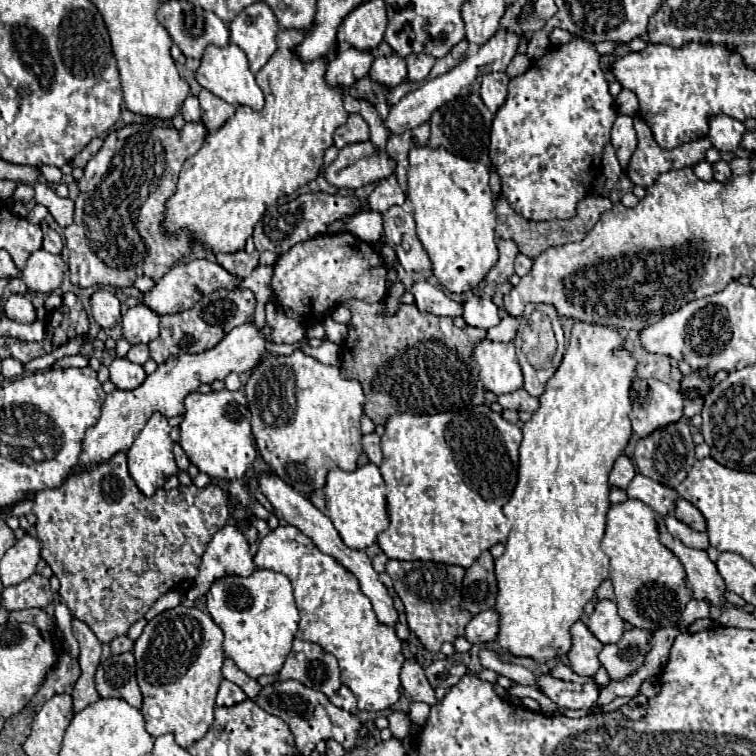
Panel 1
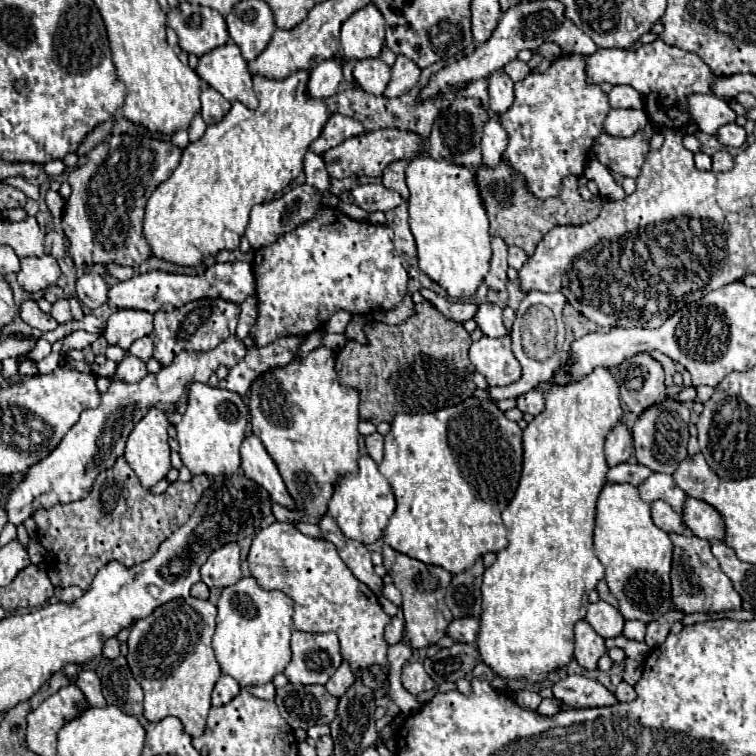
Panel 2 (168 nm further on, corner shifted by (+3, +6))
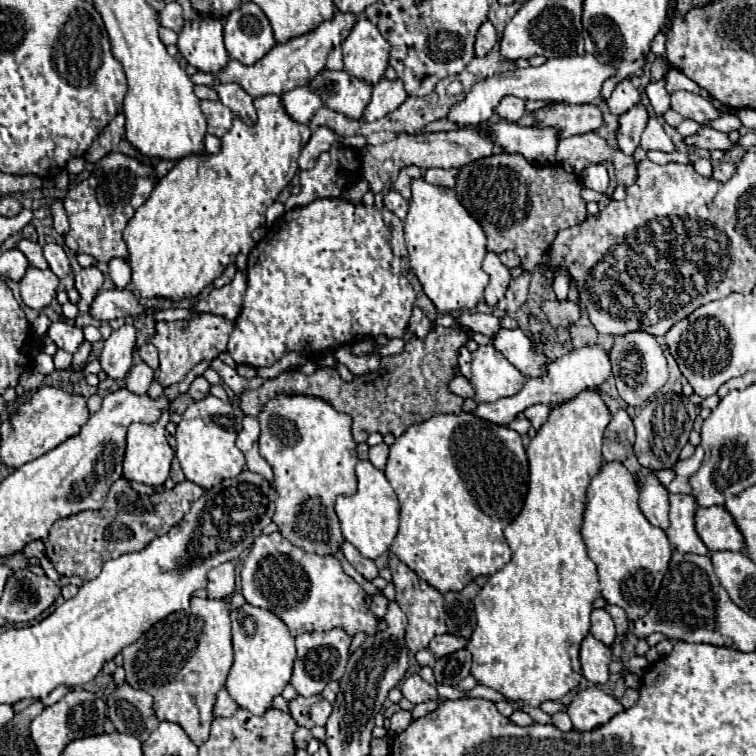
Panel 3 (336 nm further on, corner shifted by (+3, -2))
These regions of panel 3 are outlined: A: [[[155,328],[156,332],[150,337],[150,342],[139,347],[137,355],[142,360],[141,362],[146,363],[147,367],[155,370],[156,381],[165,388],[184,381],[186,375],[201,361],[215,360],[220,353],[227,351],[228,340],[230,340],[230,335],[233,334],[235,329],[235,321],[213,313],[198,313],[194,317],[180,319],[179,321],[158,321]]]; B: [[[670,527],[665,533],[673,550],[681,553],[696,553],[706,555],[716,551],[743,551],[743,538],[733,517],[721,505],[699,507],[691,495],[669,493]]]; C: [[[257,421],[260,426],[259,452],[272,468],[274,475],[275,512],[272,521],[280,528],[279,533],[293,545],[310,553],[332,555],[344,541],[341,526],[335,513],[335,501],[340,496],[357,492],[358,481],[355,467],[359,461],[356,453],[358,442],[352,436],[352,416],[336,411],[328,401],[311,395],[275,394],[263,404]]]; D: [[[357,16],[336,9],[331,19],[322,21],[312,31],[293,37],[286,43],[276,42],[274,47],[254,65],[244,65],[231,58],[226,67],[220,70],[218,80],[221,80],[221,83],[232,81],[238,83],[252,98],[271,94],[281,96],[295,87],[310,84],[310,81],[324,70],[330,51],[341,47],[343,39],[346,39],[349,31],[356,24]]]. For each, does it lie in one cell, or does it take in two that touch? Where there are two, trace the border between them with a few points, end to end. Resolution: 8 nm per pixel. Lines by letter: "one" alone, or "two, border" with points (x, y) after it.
A: two, border (151, 342), (158, 356), (158, 365), (155, 370)
B: two, border (697, 506), (693, 516), (695, 532), (710, 552)
C: one
D: one

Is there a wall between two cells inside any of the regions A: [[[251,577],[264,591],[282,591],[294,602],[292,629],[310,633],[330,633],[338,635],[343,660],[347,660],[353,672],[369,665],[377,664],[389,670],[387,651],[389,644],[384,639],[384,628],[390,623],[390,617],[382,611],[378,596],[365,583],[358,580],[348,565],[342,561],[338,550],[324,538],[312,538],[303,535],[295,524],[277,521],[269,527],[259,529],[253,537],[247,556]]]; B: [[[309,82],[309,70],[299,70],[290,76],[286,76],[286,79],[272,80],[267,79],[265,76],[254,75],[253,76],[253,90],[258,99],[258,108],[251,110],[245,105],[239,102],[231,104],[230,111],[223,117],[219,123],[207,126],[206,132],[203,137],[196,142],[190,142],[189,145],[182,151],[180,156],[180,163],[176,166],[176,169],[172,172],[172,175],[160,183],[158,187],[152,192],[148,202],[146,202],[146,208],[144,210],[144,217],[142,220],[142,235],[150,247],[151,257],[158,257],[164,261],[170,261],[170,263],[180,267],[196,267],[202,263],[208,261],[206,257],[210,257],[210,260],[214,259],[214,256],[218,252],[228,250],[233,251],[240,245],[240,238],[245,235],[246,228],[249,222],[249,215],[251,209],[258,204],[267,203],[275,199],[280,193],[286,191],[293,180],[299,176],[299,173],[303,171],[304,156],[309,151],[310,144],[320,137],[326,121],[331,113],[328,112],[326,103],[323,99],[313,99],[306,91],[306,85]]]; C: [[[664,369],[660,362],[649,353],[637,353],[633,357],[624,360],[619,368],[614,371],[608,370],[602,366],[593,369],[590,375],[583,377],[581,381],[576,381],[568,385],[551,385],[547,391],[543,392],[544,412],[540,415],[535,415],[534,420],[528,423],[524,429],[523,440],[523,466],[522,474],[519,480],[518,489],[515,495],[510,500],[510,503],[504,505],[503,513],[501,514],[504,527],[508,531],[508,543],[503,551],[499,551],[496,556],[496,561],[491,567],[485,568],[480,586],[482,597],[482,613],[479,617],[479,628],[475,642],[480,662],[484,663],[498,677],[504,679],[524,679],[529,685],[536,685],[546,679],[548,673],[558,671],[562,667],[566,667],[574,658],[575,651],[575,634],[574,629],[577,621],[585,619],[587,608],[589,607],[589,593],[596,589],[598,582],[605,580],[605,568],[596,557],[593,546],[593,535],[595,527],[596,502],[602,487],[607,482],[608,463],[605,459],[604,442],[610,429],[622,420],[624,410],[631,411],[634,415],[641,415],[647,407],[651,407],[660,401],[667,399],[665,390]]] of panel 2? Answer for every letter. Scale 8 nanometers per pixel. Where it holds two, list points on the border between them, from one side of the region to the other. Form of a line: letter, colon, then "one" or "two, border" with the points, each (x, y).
A: one
B: one
C: two, border (615, 373), (620, 403), (625, 409)

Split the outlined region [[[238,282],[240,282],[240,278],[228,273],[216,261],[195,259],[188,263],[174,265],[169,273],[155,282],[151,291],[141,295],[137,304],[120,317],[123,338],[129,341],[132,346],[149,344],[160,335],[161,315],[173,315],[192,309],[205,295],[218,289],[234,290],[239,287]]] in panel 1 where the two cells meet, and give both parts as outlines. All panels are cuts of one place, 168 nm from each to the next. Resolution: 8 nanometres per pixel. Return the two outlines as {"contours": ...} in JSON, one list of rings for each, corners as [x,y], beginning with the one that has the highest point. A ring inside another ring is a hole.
{"contours":[[[[195,259],[188,263],[174,265],[169,273],[155,282],[151,291],[141,295],[139,301],[140,303],[145,303],[147,307],[151,307],[160,316],[166,314],[173,315],[192,309],[201,298],[209,293],[213,293],[213,291],[238,288],[238,282],[240,282],[240,278],[235,277],[232,273],[228,273],[216,261]]],[[[140,301],[120,317],[120,324],[123,338],[132,346],[149,344],[160,335],[160,315]]]]}

